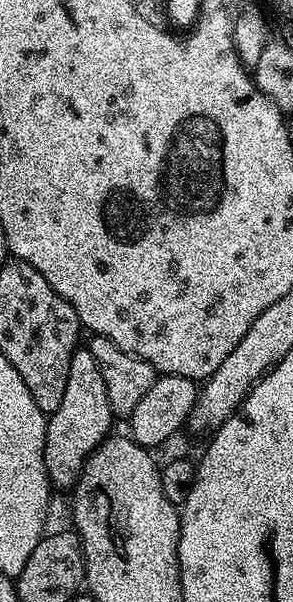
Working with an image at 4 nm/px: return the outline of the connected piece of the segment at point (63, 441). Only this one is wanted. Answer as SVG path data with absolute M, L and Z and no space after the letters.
M78 347L71 355L71 367L67 367L67 388L63 390L63 399L54 413L48 414L45 422L45 466L49 476L49 484L54 490L72 490L81 477L85 461L110 436L109 429L115 424L111 411L111 403L107 403L107 386L103 383L103 374L99 371L99 363L95 363L95 355L91 355L88 347Z

